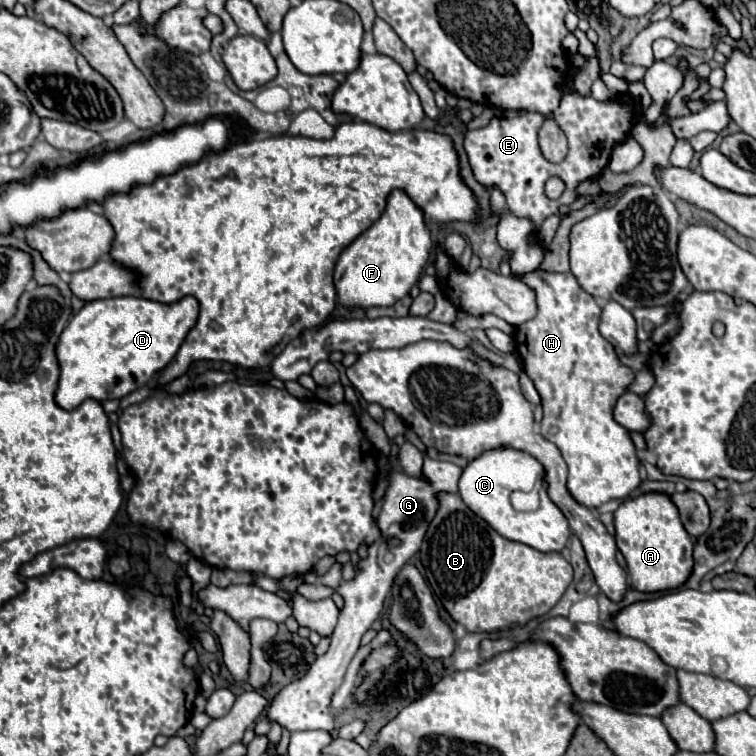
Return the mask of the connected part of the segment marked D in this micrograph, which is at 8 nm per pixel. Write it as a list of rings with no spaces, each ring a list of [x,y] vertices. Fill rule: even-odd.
[[[110,297],[86,303],[66,325],[56,347],[60,363],[56,403],[62,409],[74,409],[84,399],[122,399],[146,387],[176,357],[198,319],[198,309],[194,297],[170,305],[144,297]]]

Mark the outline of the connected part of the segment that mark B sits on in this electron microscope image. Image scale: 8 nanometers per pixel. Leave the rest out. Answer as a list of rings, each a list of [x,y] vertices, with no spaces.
[[[438,493],[438,511],[424,535],[420,561],[432,593],[442,601],[452,619],[466,627],[466,631],[500,631],[548,613],[564,595],[574,573],[572,565],[562,557],[562,553],[542,553],[496,533],[484,519],[474,515],[464,505],[458,493]]]

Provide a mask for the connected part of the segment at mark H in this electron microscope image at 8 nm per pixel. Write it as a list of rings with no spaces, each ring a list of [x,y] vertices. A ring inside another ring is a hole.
[[[504,213],[498,225],[498,243],[506,251],[512,251],[512,273],[522,273],[522,281],[536,291],[538,299],[538,315],[518,325],[514,343],[526,375],[532,379],[536,391],[542,397],[544,415],[540,421],[540,435],[560,449],[568,465],[568,491],[578,503],[586,507],[600,507],[612,499],[628,499],[640,485],[640,461],[630,439],[630,431],[614,421],[612,411],[618,397],[628,391],[628,385],[634,381],[636,373],[634,369],[620,363],[614,347],[600,335],[598,325],[602,309],[592,295],[580,289],[576,277],[572,277],[572,273],[546,273],[538,269],[544,257],[544,249],[538,245],[534,233],[536,227],[532,221],[520,221],[516,215]]]

